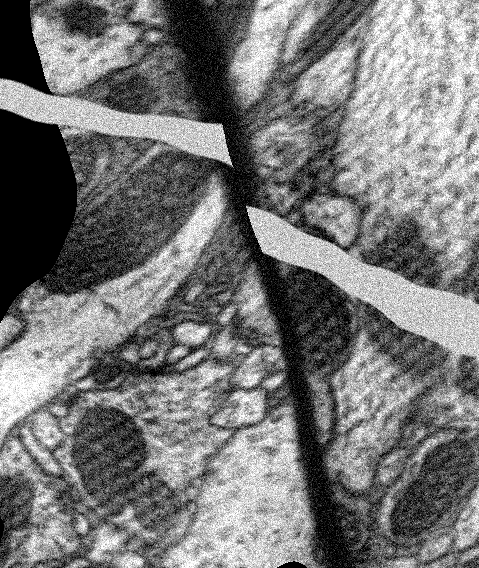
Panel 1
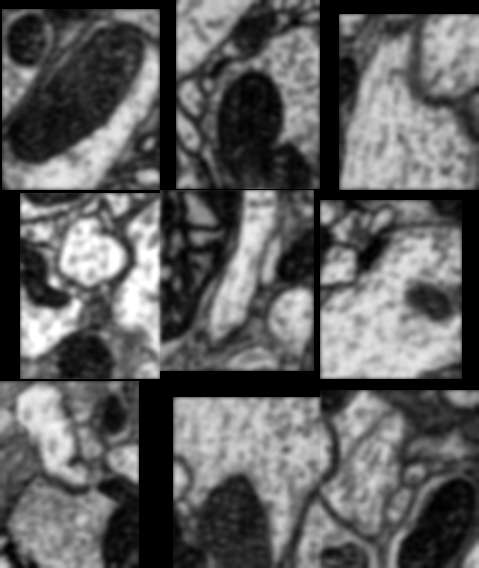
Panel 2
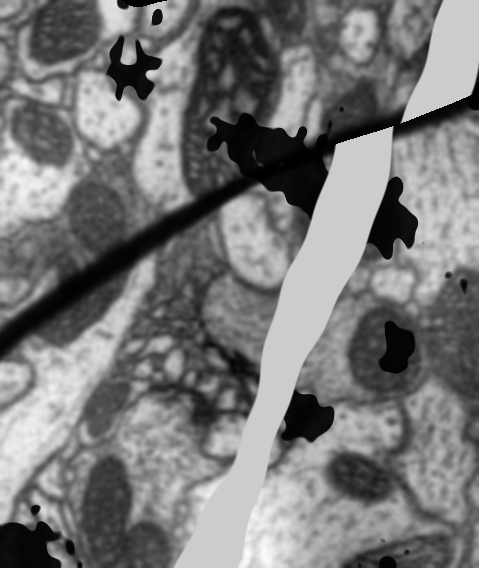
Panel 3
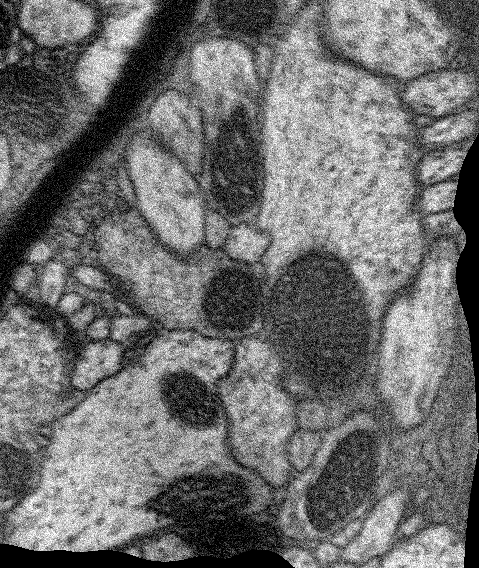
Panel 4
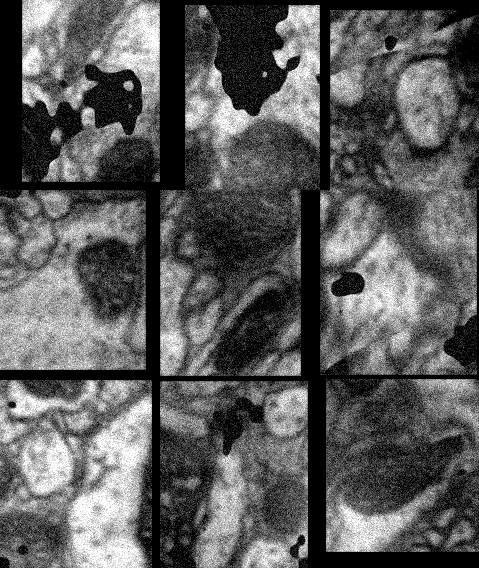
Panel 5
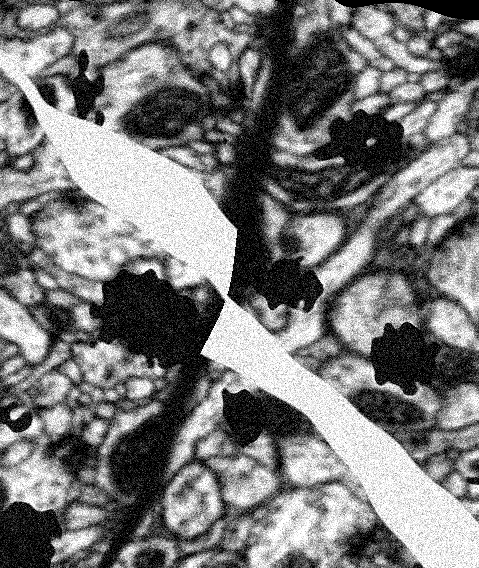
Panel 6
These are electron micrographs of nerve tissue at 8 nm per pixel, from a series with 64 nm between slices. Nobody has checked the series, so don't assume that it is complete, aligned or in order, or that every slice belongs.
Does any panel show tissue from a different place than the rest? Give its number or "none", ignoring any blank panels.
6

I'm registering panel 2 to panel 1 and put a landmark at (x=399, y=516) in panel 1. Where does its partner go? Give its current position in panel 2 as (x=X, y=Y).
(x=410, y=550)

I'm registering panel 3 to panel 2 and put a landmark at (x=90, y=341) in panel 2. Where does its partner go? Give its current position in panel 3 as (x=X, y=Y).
(x=98, y=192)

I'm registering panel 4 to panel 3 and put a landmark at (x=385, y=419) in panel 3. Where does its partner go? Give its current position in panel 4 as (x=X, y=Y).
(x=221, y=351)

